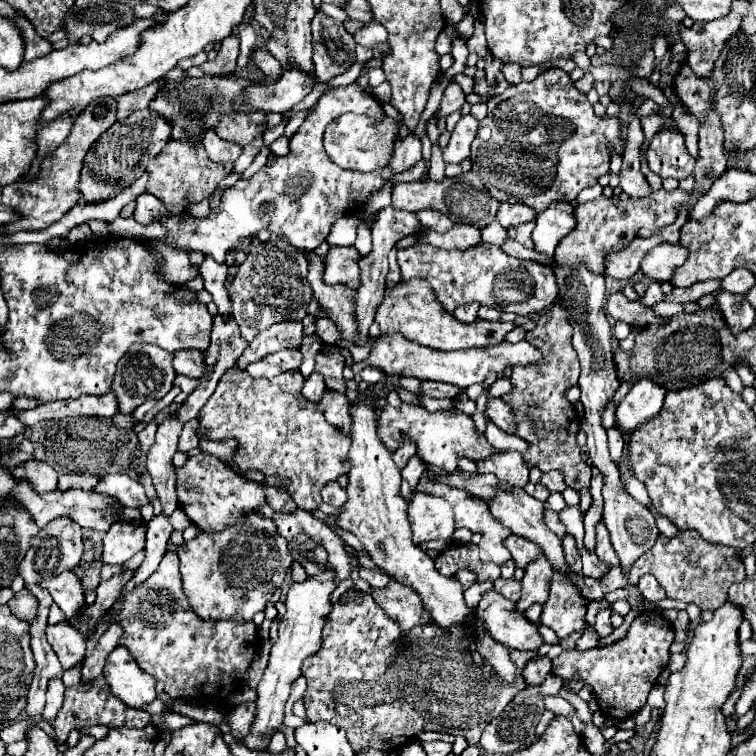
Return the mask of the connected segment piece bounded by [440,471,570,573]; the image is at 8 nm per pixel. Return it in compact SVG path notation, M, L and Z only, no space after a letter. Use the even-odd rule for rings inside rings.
M454 471L448 477L440 477L444 483L450 483L454 487L462 487L466 489L472 497L480 497L486 499L490 505L492 515L506 525L514 535L522 535L534 543L538 543L544 551L544 555L548 557L548 561L552 563L554 571L558 573L570 573L568 563L564 561L564 551L562 551L562 541L558 535L554 535L546 523L544 523L544 505L540 501L536 501L534 497L530 497L524 489L520 487L510 487L510 485L500 485L498 479L494 475L472 475L472 473L464 473L464 471Z

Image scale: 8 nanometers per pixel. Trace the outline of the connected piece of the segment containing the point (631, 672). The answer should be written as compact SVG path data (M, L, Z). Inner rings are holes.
M642 611L630 625L628 633L624 639L606 645L606 647L594 647L588 651L562 651L562 655L558 659L552 661L552 673L556 673L558 677L562 677L564 681L570 681L570 675L582 675L584 683L592 685L594 693L596 693L596 701L598 707L602 711L604 717L608 719L628 719L632 717L640 707L646 705L648 693L654 687L658 675L668 667L668 657L670 657L670 645L674 641L674 631L672 625L658 613L658 611Z

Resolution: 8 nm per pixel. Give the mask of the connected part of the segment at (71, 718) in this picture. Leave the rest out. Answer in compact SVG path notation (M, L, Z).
M98 677L90 685L80 683L80 685L70 687L66 691L64 705L62 705L60 713L58 713L58 717L54 719L54 733L56 733L58 741L66 741L68 733L72 729L84 729L84 727L90 727L90 725L106 725L108 729L114 729L114 727L136 727L136 729L142 729L144 725L148 725L148 721L150 721L150 713L136 711L136 709L130 709L128 705L124 705L116 695L110 693L106 679Z

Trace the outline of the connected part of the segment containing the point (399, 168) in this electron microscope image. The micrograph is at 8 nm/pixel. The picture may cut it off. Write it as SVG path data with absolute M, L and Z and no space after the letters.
M406 135L404 139L396 139L394 141L394 151L392 151L392 159L388 163L392 173L402 173L412 169L420 159L420 139L416 135Z

